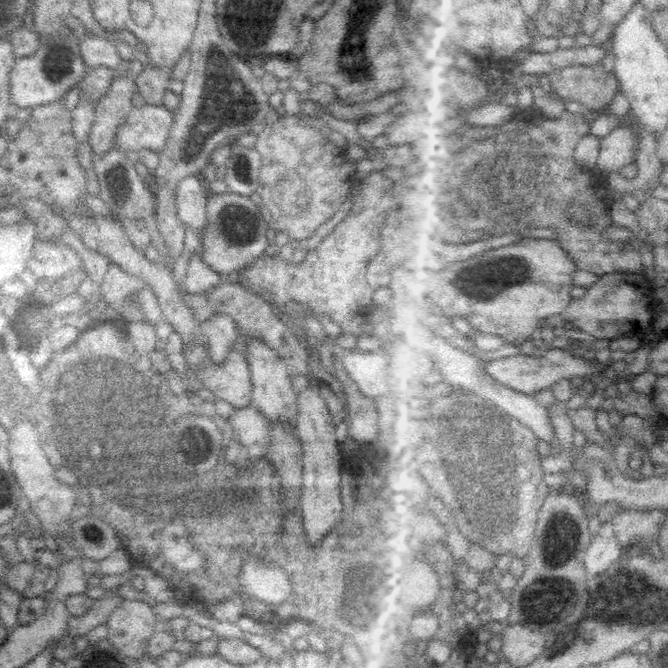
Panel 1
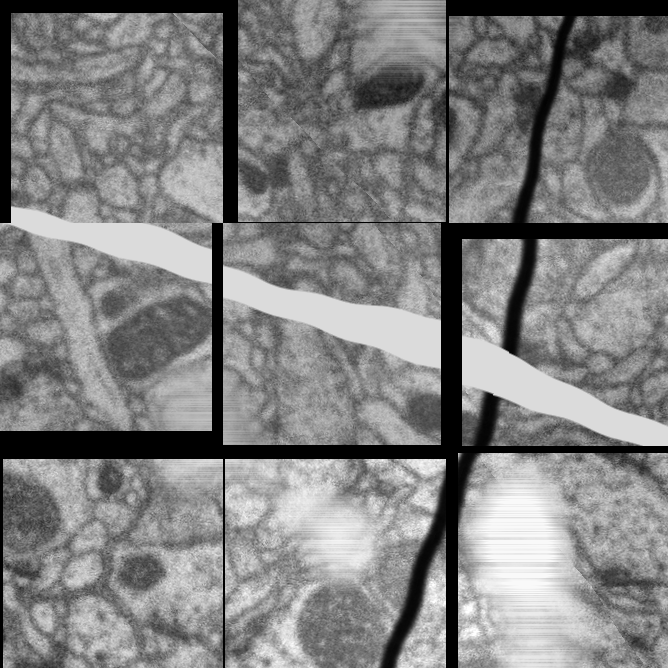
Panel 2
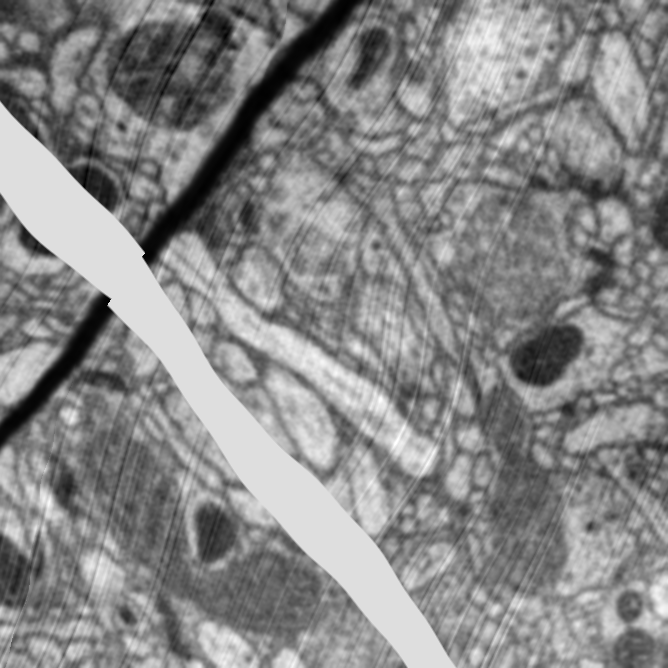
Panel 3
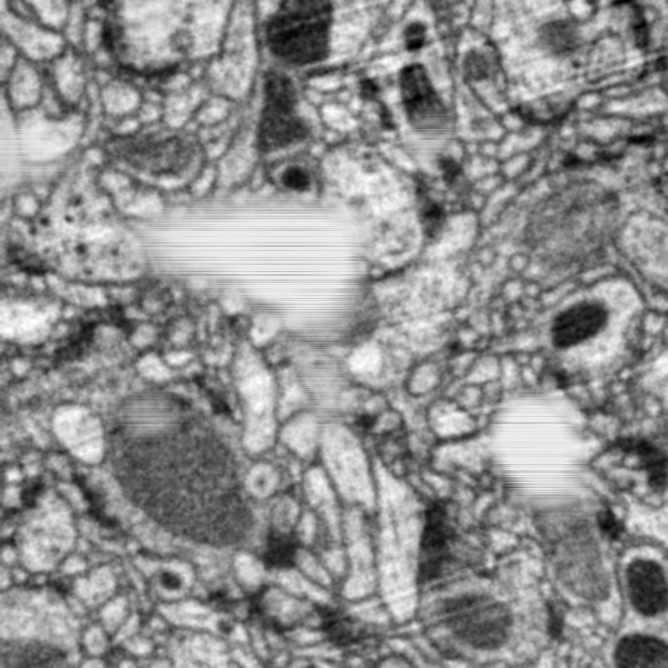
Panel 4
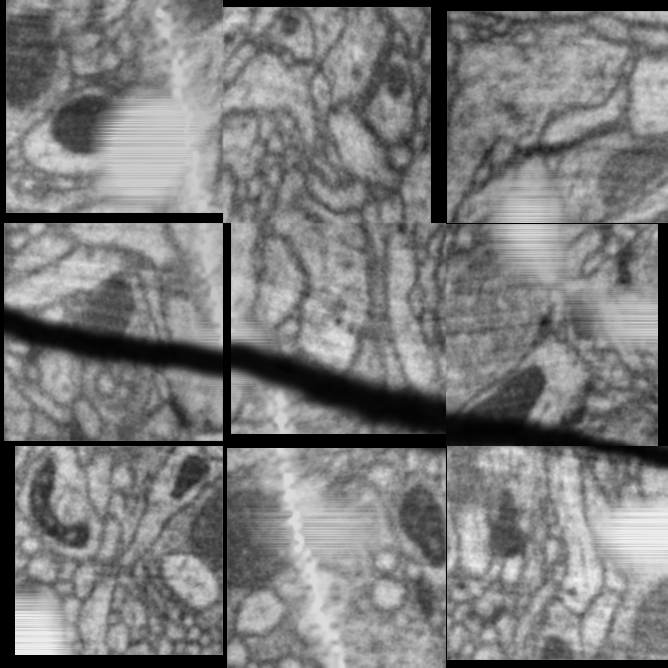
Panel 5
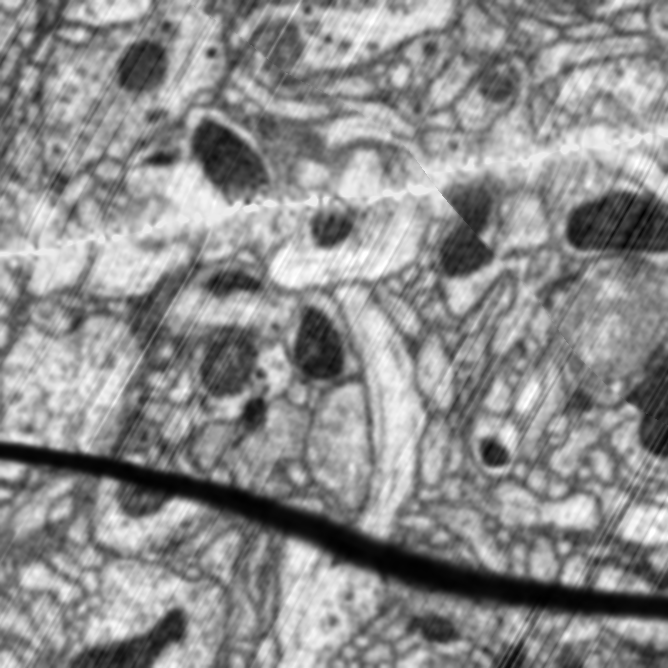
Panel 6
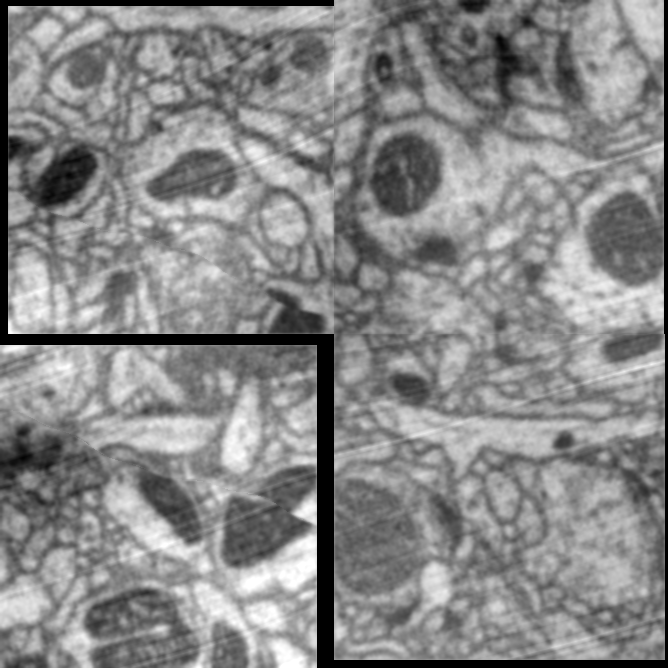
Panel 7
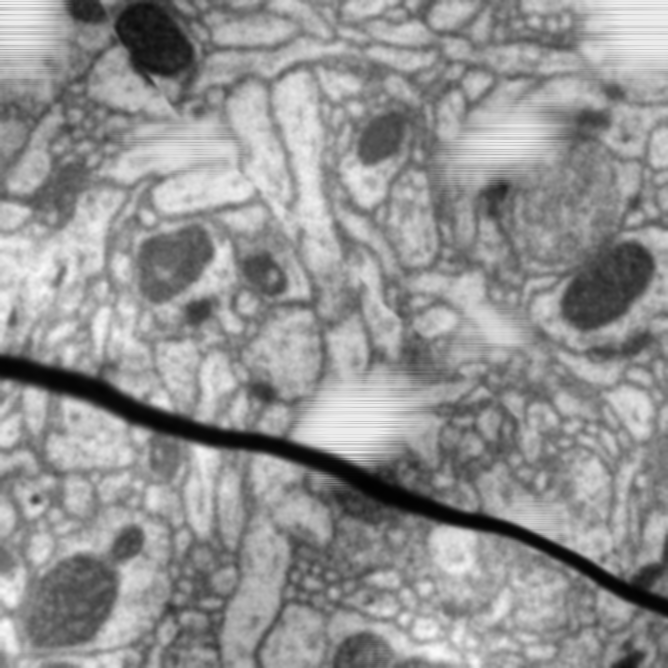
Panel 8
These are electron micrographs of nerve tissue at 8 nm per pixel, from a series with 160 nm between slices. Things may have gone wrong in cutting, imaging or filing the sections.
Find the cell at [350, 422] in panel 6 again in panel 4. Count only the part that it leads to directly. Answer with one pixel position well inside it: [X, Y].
[300, 434]

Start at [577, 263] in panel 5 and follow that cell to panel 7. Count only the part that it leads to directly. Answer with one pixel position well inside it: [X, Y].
[283, 220]

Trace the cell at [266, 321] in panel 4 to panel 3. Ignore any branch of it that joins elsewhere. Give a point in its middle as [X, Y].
[203, 314]

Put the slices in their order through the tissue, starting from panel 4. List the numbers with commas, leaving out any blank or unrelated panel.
4, 1, 3, 5, 8, 6, 7, 2

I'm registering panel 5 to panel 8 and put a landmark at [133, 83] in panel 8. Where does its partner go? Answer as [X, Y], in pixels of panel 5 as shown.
[62, 151]

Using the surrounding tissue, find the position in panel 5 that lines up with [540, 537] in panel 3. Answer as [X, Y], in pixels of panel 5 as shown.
[479, 500]

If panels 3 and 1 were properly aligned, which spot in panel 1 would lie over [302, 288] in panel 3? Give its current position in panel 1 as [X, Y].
[285, 238]

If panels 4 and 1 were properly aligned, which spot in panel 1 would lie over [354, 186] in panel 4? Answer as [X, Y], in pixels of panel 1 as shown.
[283, 161]

